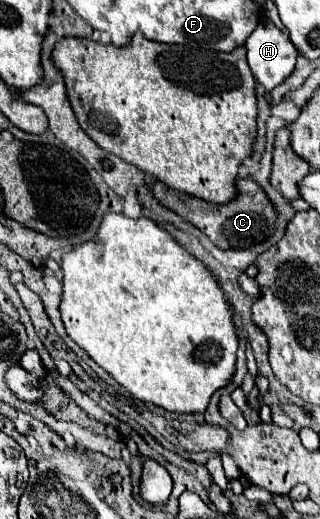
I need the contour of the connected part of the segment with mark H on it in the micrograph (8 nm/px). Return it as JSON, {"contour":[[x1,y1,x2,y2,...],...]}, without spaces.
{"contour":[[264,17,246,39,246,49,254,79,264,85,266,91,280,85,296,67,296,47,268,17]]}

